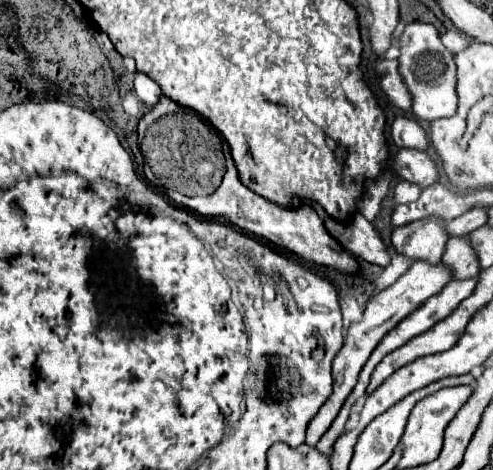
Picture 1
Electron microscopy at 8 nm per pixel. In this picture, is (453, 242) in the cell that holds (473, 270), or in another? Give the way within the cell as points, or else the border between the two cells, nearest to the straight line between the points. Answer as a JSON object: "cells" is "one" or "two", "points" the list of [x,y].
{"cells":"one","points":[[474,264]]}

